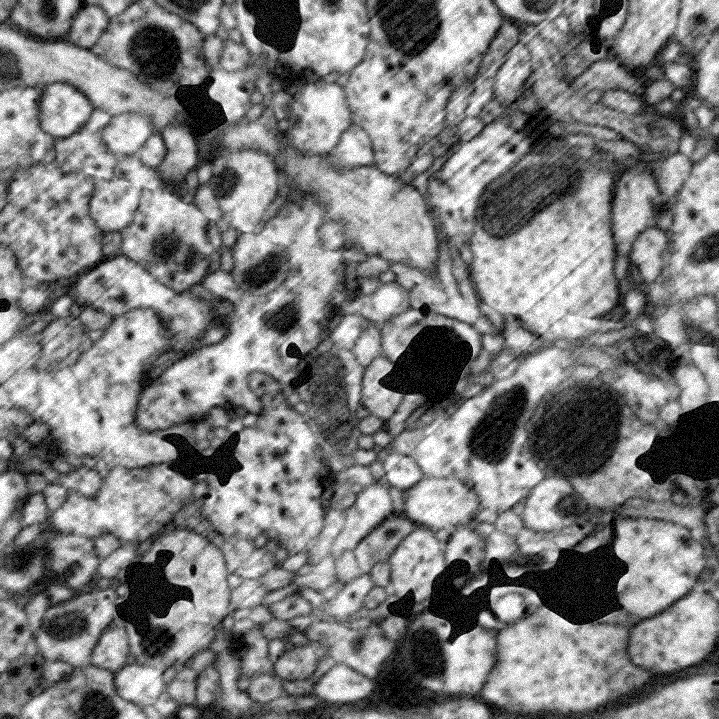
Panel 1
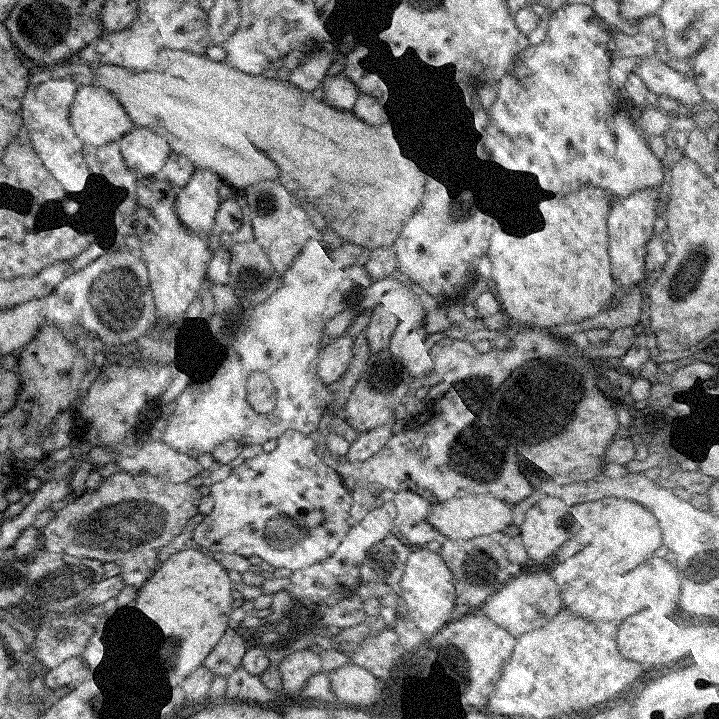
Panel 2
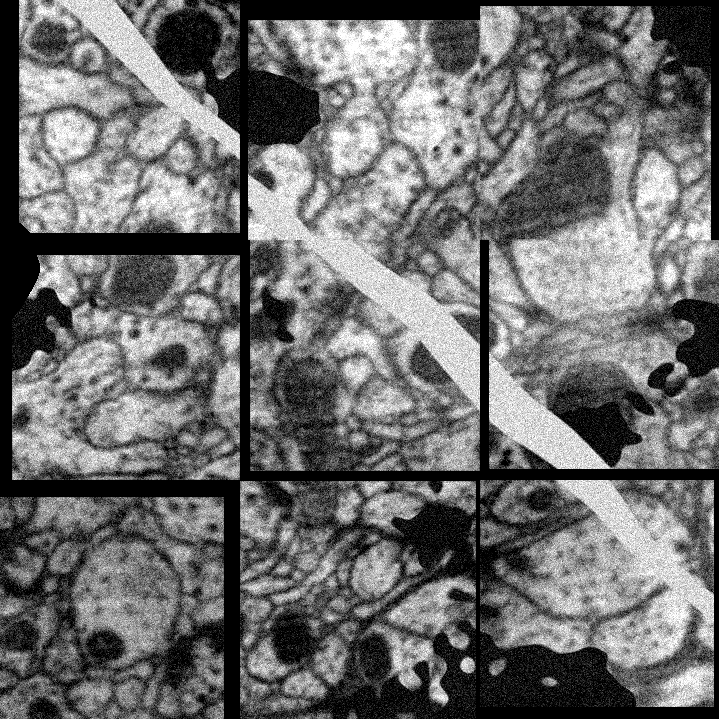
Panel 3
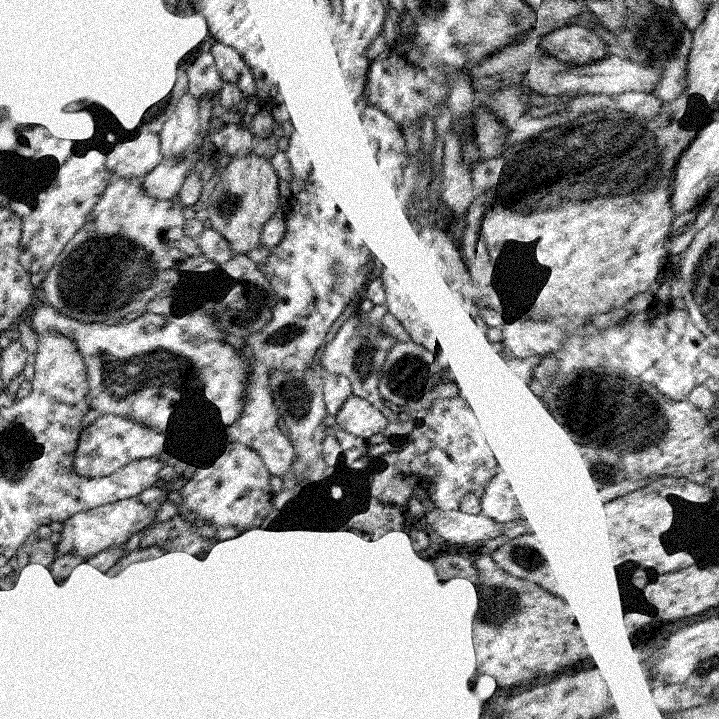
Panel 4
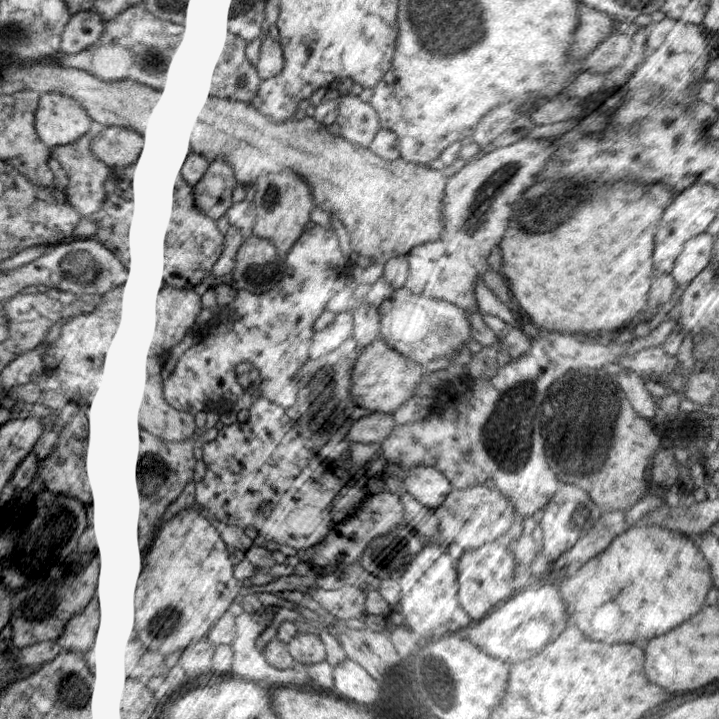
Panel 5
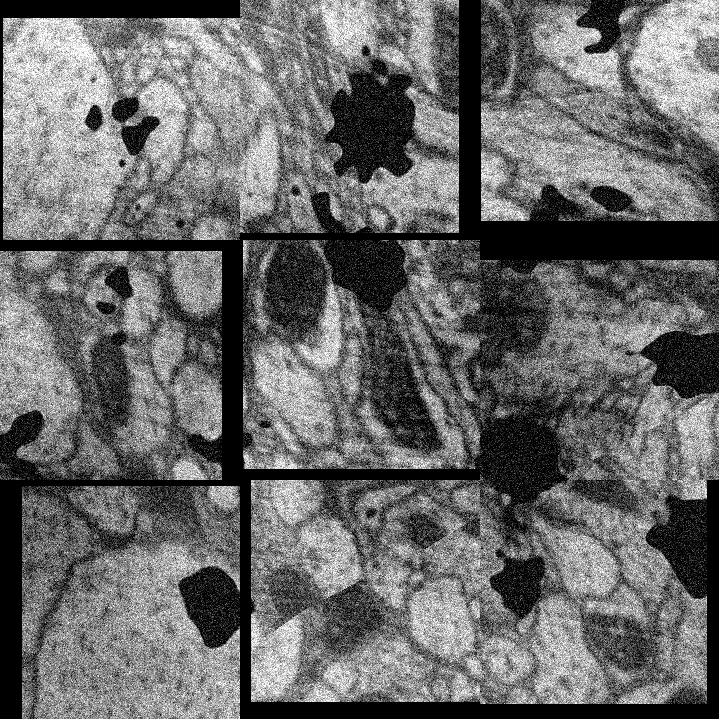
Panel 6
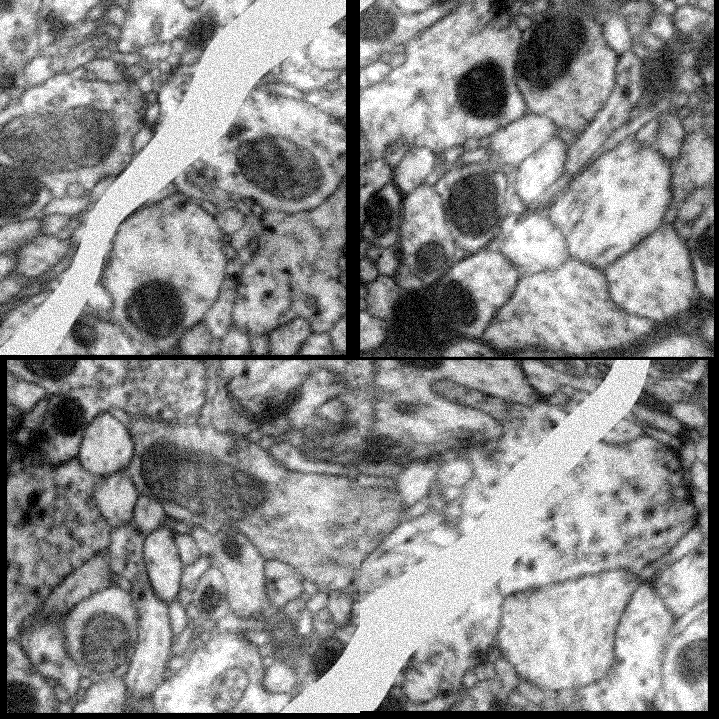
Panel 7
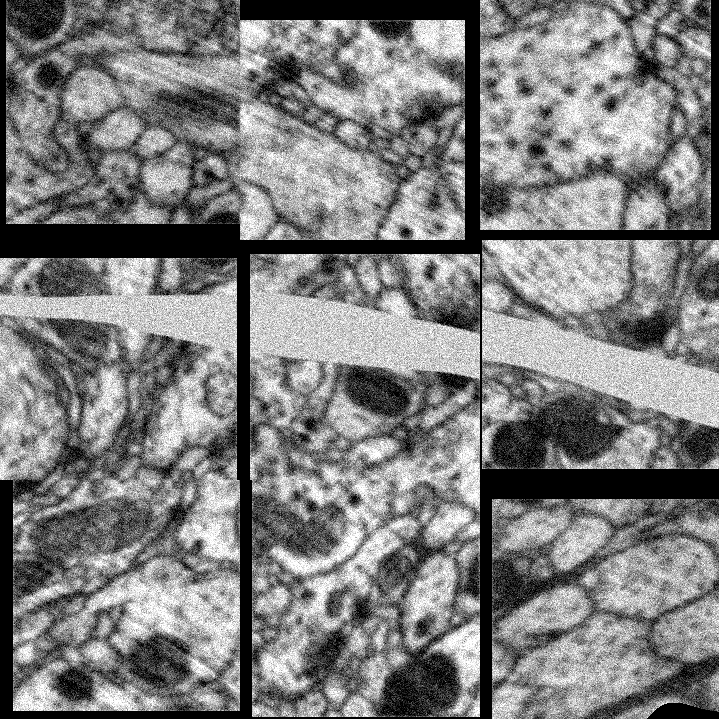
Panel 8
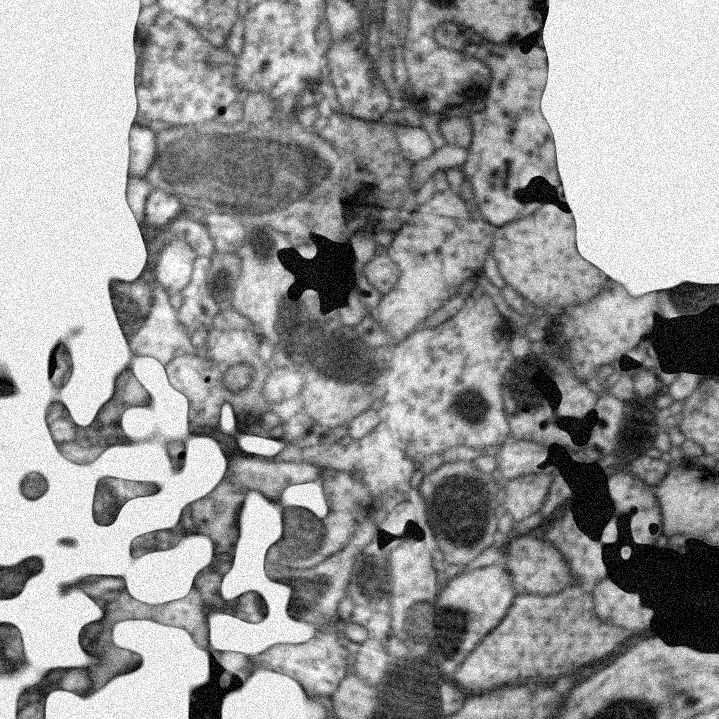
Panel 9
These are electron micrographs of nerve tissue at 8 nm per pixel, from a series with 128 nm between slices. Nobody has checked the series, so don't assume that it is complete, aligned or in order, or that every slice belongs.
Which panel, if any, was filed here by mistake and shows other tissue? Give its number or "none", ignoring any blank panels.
6

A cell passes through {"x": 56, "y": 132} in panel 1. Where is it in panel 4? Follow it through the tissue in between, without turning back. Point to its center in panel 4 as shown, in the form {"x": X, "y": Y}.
{"x": 42, "y": 148}

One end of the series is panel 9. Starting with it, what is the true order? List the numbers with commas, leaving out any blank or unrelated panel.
9, 7, 8, 2, 5, 1, 3, 4

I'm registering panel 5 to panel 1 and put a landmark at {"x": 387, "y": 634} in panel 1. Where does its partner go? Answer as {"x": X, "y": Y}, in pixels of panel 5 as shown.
{"x": 391, "y": 648}

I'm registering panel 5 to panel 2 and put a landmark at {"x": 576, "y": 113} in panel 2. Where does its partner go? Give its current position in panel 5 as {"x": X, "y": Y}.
{"x": 663, "y": 124}

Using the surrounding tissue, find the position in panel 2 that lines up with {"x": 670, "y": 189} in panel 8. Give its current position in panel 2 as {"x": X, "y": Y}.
{"x": 649, "y": 209}

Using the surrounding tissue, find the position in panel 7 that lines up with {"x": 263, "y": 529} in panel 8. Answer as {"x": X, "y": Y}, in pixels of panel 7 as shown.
{"x": 270, "y": 167}

